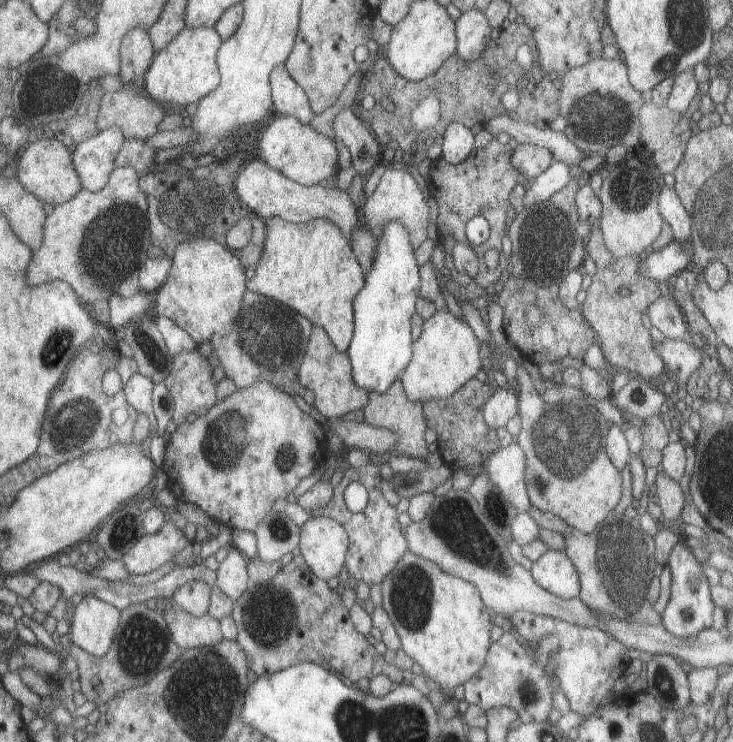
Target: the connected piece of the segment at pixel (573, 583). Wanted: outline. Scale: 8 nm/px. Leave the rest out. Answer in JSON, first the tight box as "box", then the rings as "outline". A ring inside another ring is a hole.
{"box":[531,550,581,600],"outline":[[[547,550],[539,556],[531,566],[531,574],[541,588],[563,600],[577,598],[581,592],[577,568],[563,550]]]}

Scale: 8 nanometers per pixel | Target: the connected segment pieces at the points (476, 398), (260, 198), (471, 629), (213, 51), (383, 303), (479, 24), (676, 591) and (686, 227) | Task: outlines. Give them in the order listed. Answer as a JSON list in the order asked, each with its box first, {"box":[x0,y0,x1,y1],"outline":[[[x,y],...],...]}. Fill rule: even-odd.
[{"box":[421,378,501,470],"outline":[[[471,378],[449,398],[421,400],[427,424],[431,430],[437,432],[437,444],[439,444],[439,452],[443,454],[443,462],[451,470],[475,468],[477,464],[487,462],[487,458],[501,448],[495,430],[483,420],[483,406],[493,394],[495,390],[487,382],[479,382],[477,378]]]},{"box":[237,158,357,242],"outline":[[[259,158],[253,164],[249,164],[243,174],[237,180],[237,190],[243,202],[253,208],[259,216],[271,220],[271,218],[285,218],[291,224],[305,224],[309,220],[331,220],[335,222],[345,236],[351,242],[351,232],[357,226],[357,208],[351,198],[347,198],[345,188],[339,188],[335,184],[315,184],[311,188],[291,180],[285,176],[285,172],[279,172],[279,168],[271,168],[267,160]]]},{"box":[379,550,495,694],"outline":[[[407,550],[401,556],[401,560],[395,562],[395,566],[389,570],[385,580],[381,580],[379,584],[383,592],[381,594],[383,608],[389,620],[395,624],[395,630],[401,638],[403,652],[423,668],[423,674],[431,682],[439,684],[447,694],[451,694],[453,688],[457,688],[459,684],[465,684],[467,680],[473,678],[473,674],[477,674],[483,668],[489,644],[493,644],[489,632],[493,626],[495,612],[485,606],[479,594],[479,588],[475,588],[475,584],[459,576],[451,576],[449,572],[443,572],[435,562],[411,550]]]},{"box":[145,26,225,106],"outline":[[[187,26],[177,36],[177,40],[173,40],[163,52],[157,54],[157,60],[145,76],[145,92],[159,102],[175,102],[183,106],[189,106],[191,102],[201,102],[223,82],[223,74],[219,68],[219,52],[223,44],[225,38],[217,28]]]},{"box":[347,222,421,392],"outline":[[[397,222],[387,224],[377,238],[373,264],[369,274],[365,274],[365,284],[353,298],[355,330],[347,348],[353,380],[359,388],[367,388],[367,392],[387,392],[413,358],[415,340],[411,334],[411,318],[421,290],[419,268],[421,262],[415,258],[415,246],[411,244],[407,228]]]},{"box":[457,8,493,60],"outline":[[[471,8],[469,12],[463,12],[457,20],[457,56],[461,60],[477,60],[483,52],[485,44],[491,40],[489,34],[493,30],[493,24],[487,20],[485,12],[481,8]]]},{"box":[661,538,715,638],"outline":[[[681,538],[669,552],[669,560],[665,564],[671,570],[671,598],[665,606],[665,610],[661,612],[663,622],[661,626],[667,628],[667,632],[679,636],[679,638],[687,638],[687,636],[695,636],[701,630],[711,628],[713,624],[713,608],[715,602],[711,598],[711,586],[705,578],[705,564],[701,564],[697,560],[697,556],[693,556],[691,546],[685,544],[685,540]]]},{"box":[657,186,693,244],"outline":[[[669,186],[659,188],[657,208],[659,208],[659,214],[665,220],[665,224],[671,226],[675,240],[689,244],[693,224],[689,220],[689,212],[685,212],[685,204],[681,202],[675,188],[669,188]]]}]

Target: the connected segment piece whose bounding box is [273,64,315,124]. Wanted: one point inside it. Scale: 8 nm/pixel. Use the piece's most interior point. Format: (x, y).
(291, 99)

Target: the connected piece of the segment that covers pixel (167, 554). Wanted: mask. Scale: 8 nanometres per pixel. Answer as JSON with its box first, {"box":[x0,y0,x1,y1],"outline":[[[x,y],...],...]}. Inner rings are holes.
{"box":[123,522,193,574],"outline":[[[167,522],[159,534],[147,534],[123,560],[131,574],[165,570],[189,544],[193,544],[193,540],[189,540],[179,526]]]}

